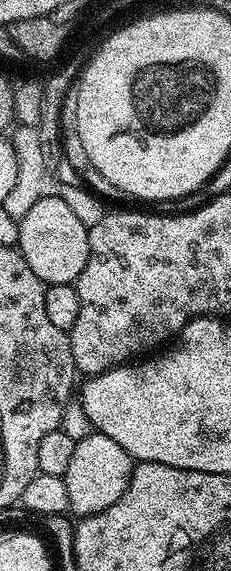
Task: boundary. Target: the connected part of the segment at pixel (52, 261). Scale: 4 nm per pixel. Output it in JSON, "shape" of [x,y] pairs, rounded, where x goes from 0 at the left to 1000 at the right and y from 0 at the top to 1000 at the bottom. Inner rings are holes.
{"shape":[[[186,343],[126,366],[78,392],[74,436],[104,448],[121,469],[203,501],[333,496],[364,462],[381,462],[390,406],[312,373],[312,364],[247,343]]]}

